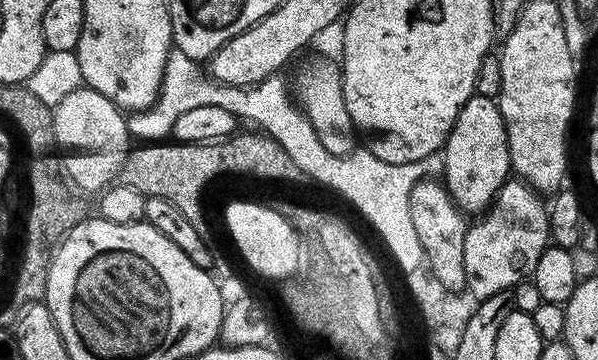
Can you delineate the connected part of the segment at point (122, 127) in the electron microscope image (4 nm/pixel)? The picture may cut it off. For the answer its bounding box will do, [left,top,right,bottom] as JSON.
[52,87,130,195]

